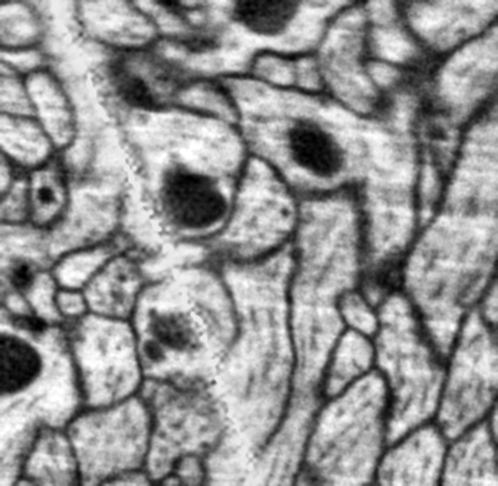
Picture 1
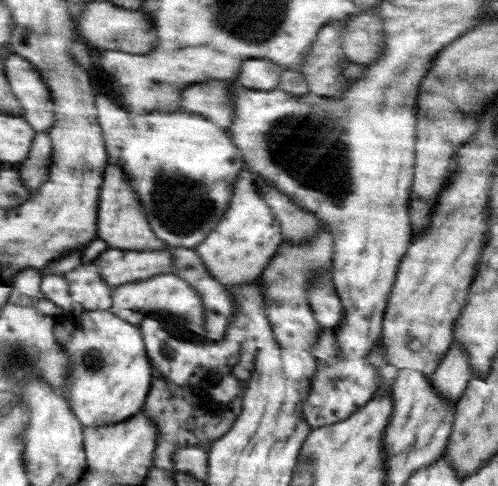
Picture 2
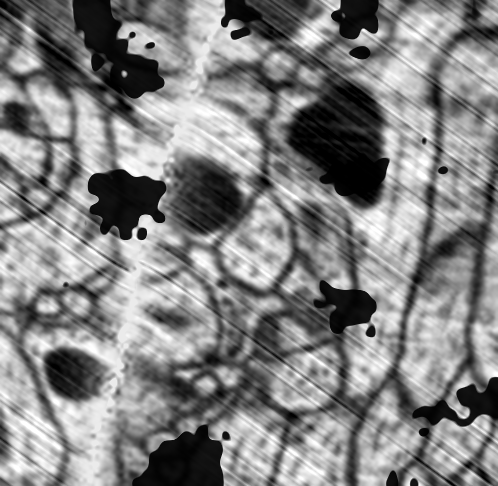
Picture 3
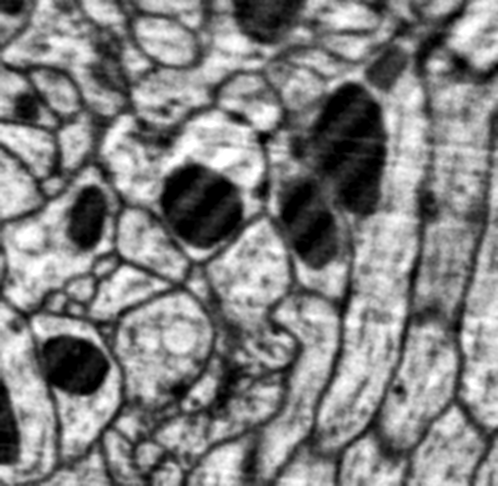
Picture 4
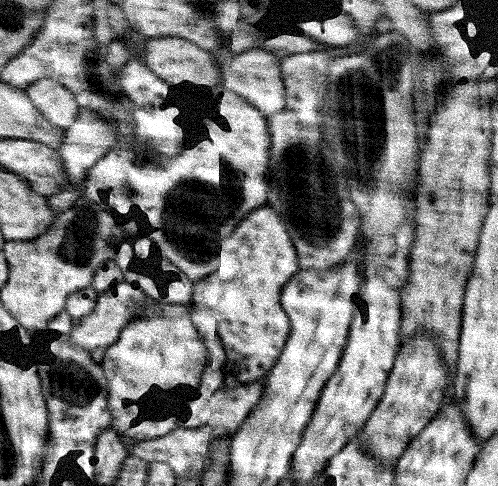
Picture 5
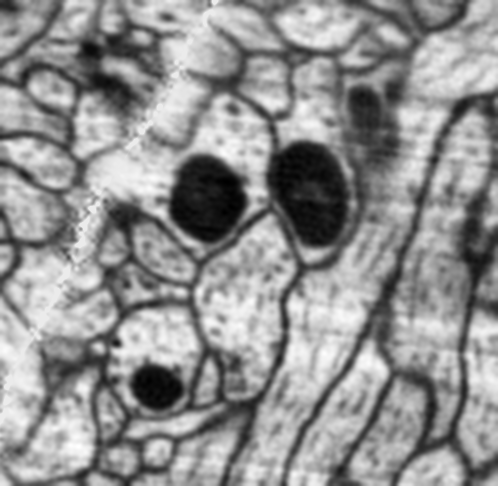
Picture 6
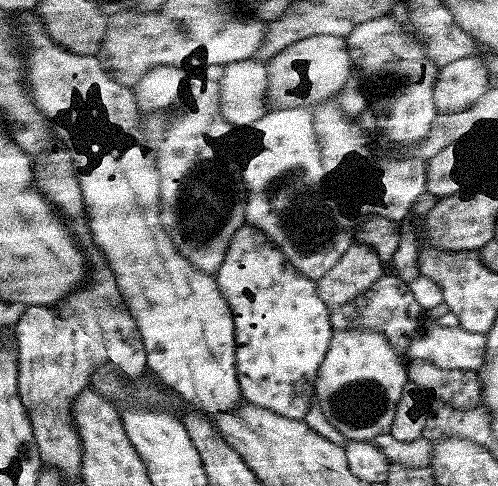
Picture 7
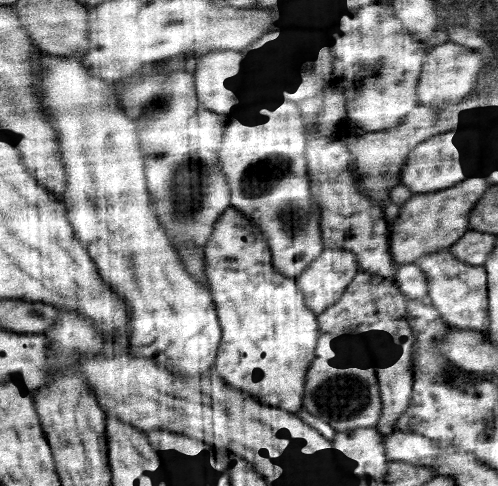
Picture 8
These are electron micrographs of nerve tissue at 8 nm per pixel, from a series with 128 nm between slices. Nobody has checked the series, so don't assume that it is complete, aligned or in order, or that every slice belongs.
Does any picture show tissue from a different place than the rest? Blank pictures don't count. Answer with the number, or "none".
none

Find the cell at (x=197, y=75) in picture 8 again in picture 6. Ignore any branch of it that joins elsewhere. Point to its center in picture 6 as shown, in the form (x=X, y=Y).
(x=266, y=79)

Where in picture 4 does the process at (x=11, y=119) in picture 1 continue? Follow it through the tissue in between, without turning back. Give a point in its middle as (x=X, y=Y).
(x=37, y=146)

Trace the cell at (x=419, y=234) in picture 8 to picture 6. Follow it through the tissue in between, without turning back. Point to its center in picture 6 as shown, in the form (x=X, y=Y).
(x=35, y=213)

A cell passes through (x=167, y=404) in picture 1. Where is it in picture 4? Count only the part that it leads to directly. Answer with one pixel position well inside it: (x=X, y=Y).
(x=138, y=425)

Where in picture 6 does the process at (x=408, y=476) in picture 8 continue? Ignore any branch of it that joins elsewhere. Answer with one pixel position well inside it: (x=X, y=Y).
(x=123, y=460)

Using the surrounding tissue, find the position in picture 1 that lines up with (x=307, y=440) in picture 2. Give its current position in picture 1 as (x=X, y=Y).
(x=285, y=430)

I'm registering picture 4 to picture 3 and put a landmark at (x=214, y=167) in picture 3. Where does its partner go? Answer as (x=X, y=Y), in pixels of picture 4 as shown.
(x=212, y=178)

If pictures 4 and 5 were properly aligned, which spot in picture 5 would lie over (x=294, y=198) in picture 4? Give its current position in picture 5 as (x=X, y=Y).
(x=296, y=183)

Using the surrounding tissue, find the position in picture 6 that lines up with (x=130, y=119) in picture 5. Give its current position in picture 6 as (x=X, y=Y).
(x=132, y=114)

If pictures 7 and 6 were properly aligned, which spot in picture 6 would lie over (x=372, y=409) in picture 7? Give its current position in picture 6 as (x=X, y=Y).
(x=145, y=393)

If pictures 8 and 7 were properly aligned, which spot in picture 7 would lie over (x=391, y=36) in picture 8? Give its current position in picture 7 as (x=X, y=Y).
(x=407, y=44)

